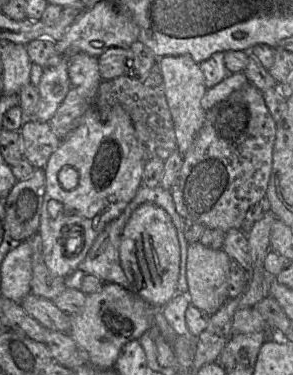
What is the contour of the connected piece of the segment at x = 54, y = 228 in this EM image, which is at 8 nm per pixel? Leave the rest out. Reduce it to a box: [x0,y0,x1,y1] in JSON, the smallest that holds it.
[39,53,146,278]

